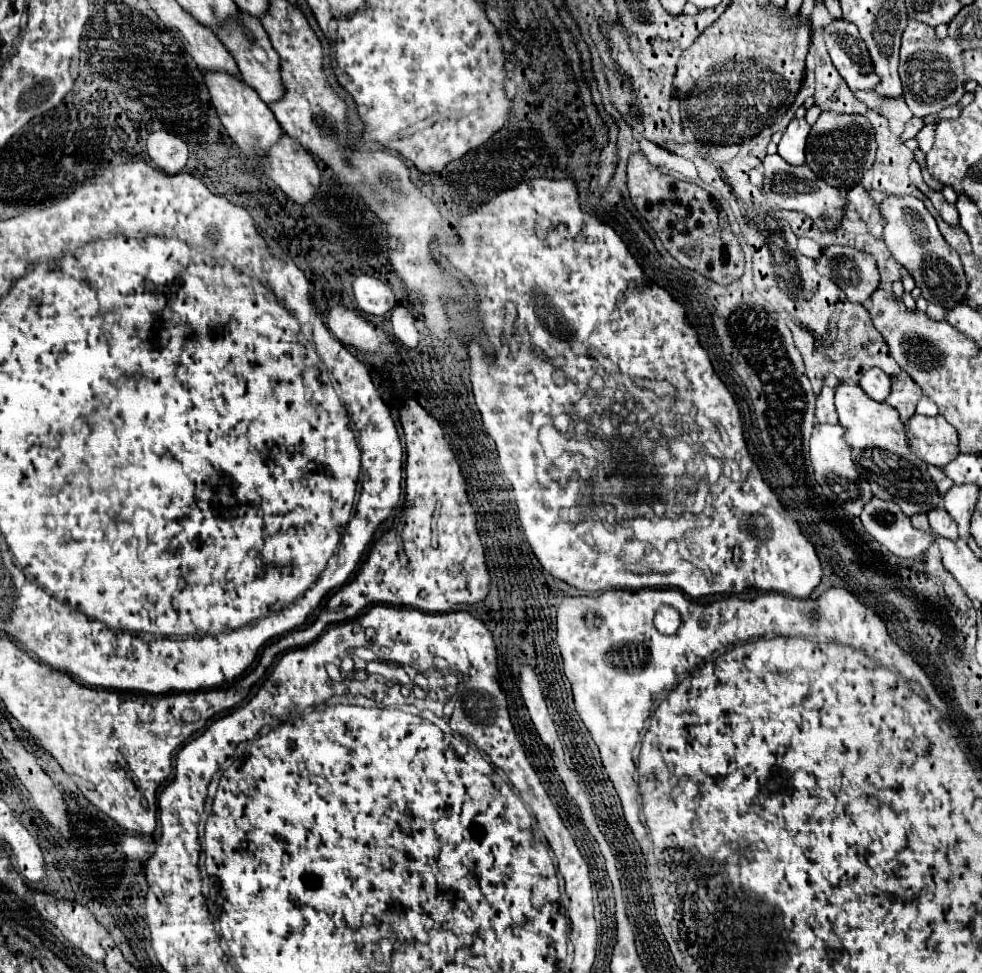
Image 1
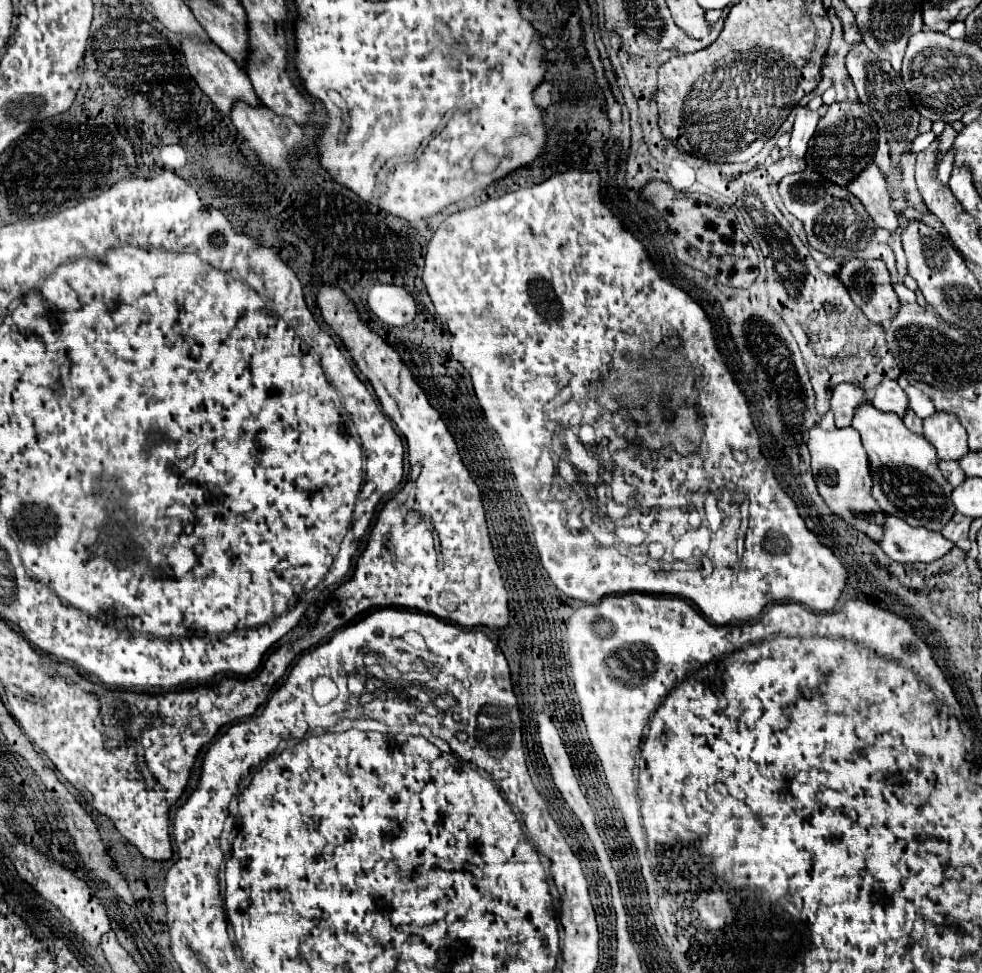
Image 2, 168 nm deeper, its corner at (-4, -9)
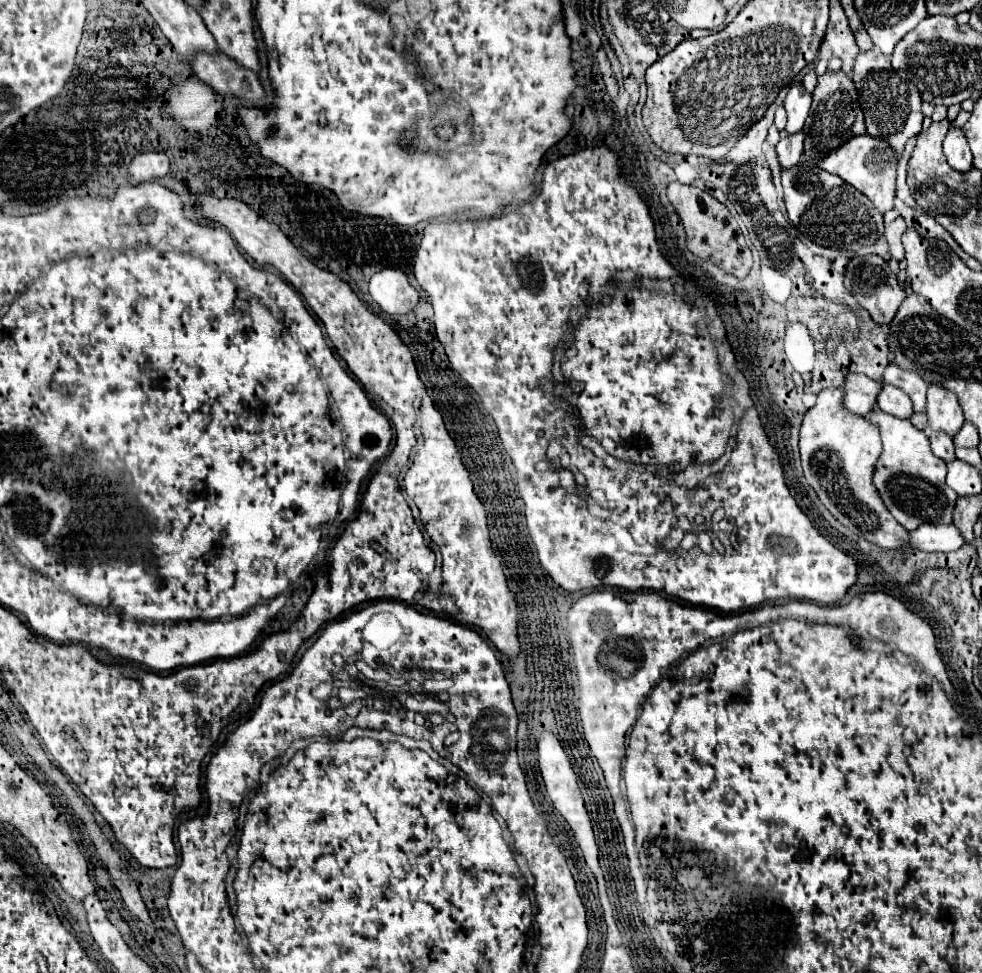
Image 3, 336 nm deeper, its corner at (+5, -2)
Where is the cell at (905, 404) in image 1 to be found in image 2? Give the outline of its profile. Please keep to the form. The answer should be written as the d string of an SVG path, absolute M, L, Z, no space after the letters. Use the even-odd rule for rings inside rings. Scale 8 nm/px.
M908 409L906 417L904 417L904 425L906 425L910 431L914 431L914 433L922 433L922 419L920 419L912 409Z

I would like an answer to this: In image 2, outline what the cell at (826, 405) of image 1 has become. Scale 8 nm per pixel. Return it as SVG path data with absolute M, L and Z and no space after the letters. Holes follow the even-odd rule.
M840 383L832 395L832 411L836 415L836 425L850 427L856 407L862 403L866 403L866 397L860 387L852 383Z

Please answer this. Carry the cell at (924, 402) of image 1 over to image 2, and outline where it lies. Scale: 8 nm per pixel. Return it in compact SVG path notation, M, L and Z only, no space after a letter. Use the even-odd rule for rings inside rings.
M908 387L906 389L908 397L910 397L910 409L920 417L926 419L930 417L930 413L934 413L934 403L930 399L926 399L926 395L922 395L922 391L918 391L916 387Z

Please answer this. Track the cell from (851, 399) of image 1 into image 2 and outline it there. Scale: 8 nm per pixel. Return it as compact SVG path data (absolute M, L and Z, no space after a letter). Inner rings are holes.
M864 403L858 407L856 417L852 421L852 427L862 435L862 445L868 451L870 457L870 475L872 475L872 495L878 501L878 505L882 507L884 513L888 515L898 515L900 519L904 519L906 523L910 523L910 527L926 527L932 531L940 531L956 513L954 503L950 499L952 495L952 485L946 481L946 477L942 475L940 467L938 467L938 457L934 451L934 445L930 441L926 441L922 435L912 433L898 415L894 413L882 413L878 409L874 409L870 403Z

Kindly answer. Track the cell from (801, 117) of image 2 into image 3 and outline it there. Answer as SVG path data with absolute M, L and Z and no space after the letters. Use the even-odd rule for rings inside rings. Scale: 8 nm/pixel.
M793 84L787 98L785 98L785 110L787 110L787 134L797 134L807 116L809 116L809 106L811 106L811 94L805 92L801 84Z

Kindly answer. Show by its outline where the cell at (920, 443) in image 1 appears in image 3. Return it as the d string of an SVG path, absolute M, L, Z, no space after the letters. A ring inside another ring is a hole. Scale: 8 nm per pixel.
M935 384L927 390L927 430L929 432L945 432L955 436L963 426L963 412L957 404L957 396L945 388L937 388Z

